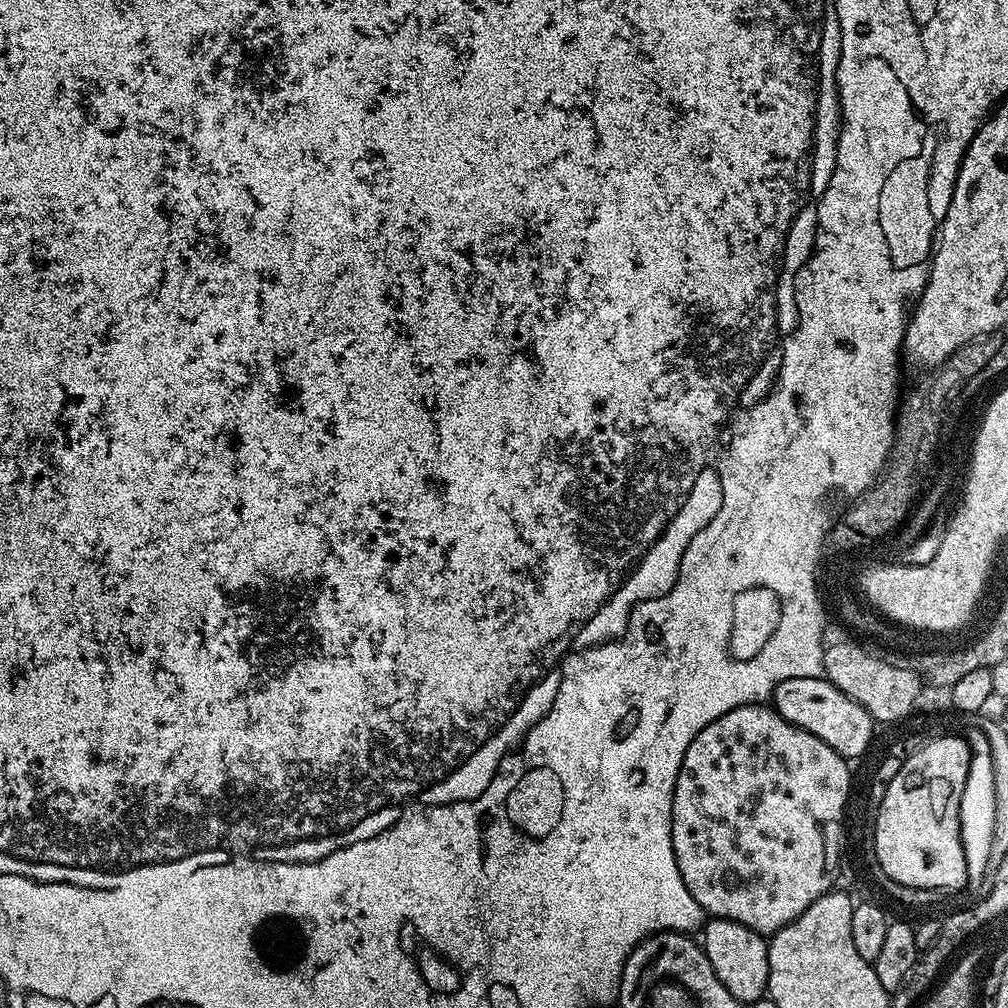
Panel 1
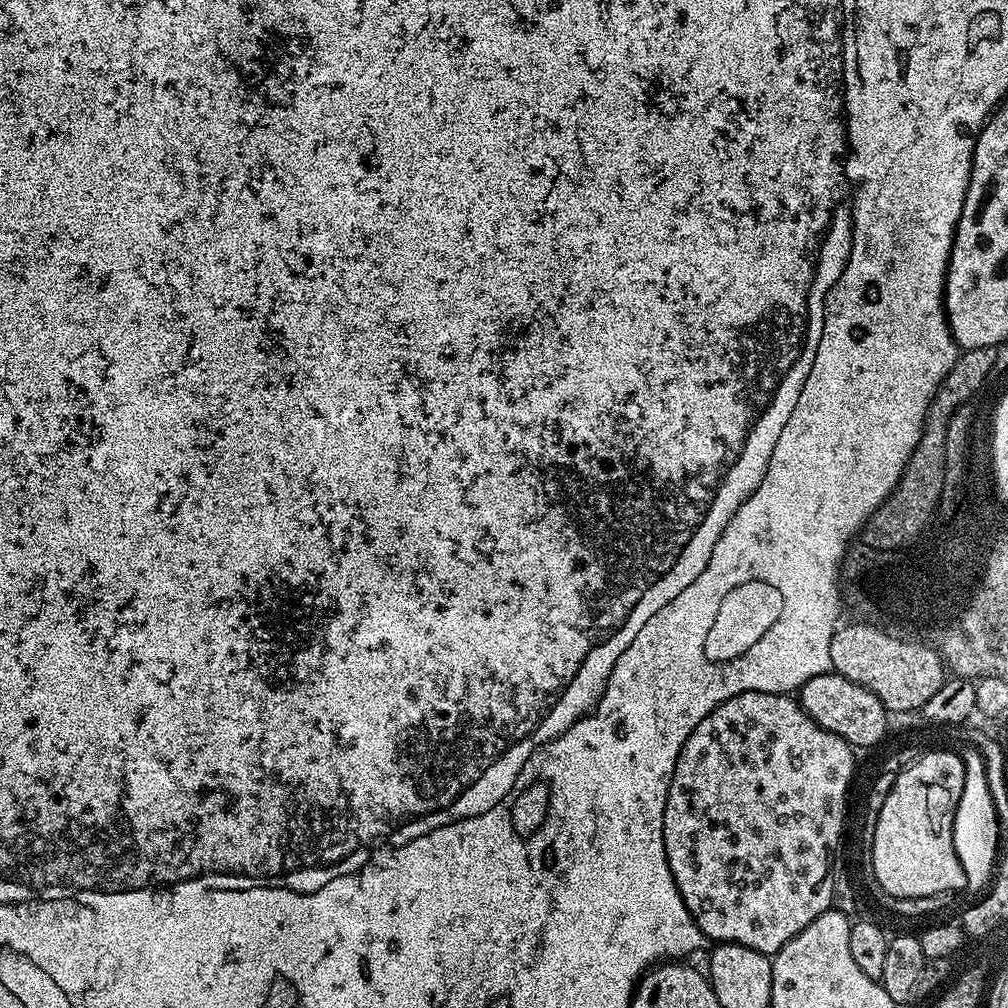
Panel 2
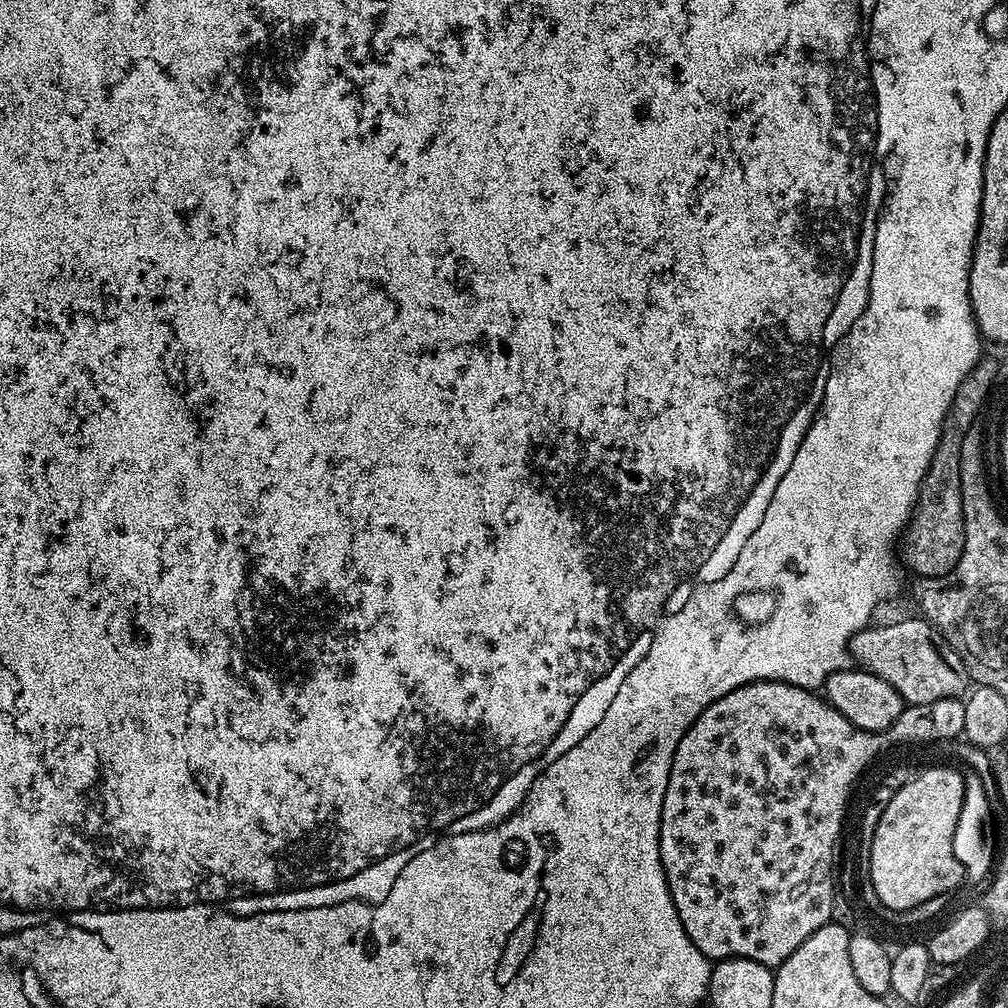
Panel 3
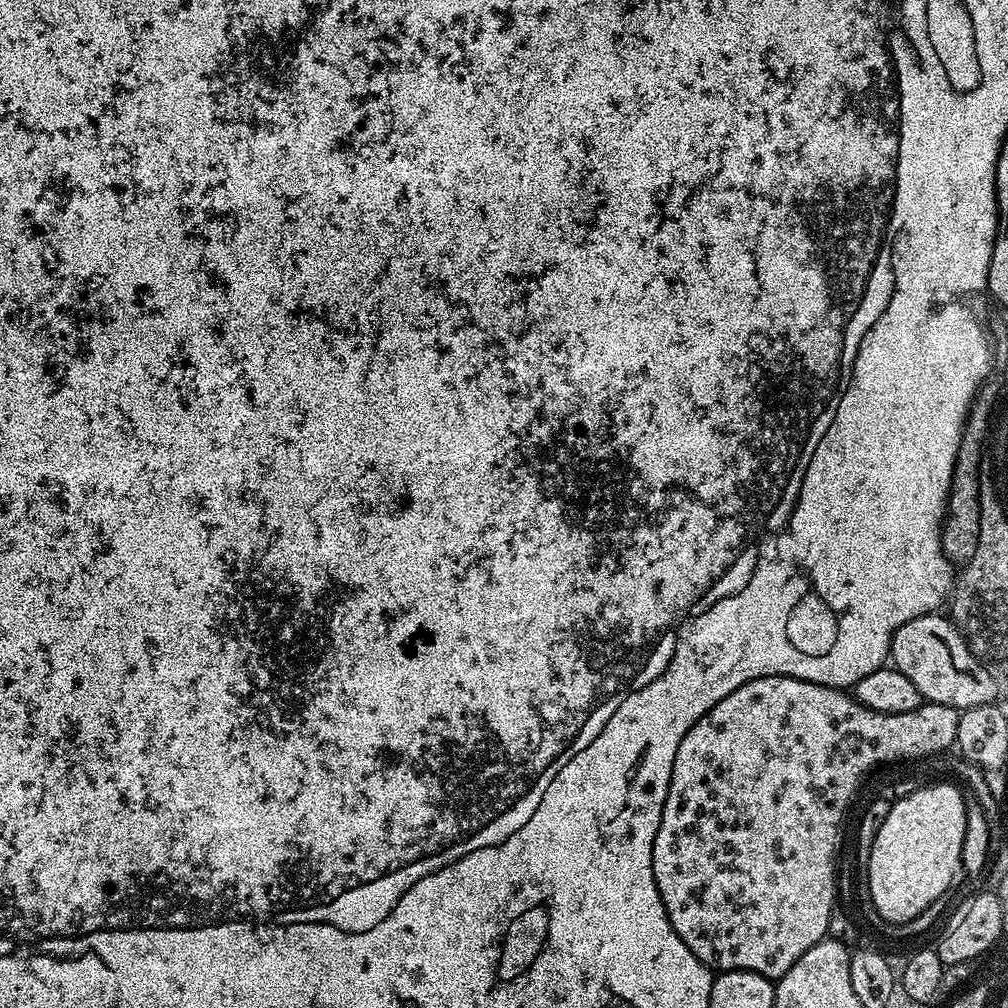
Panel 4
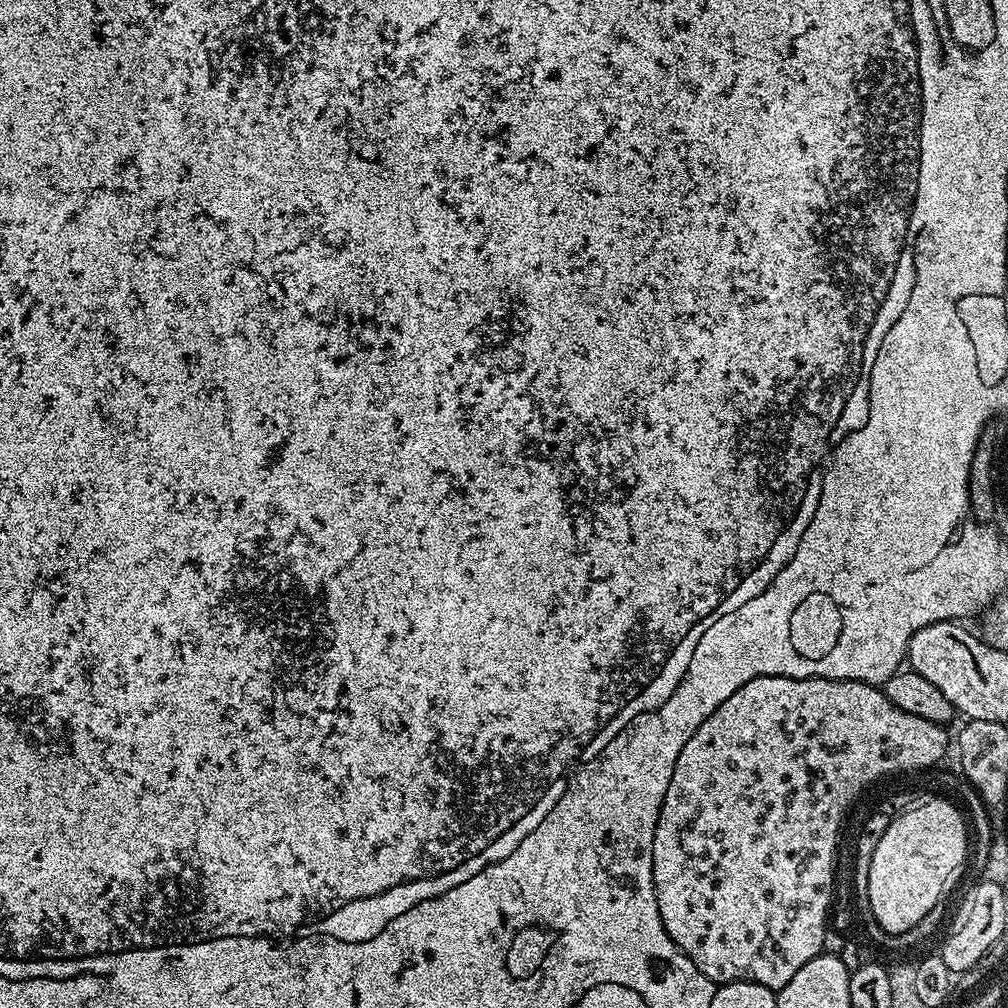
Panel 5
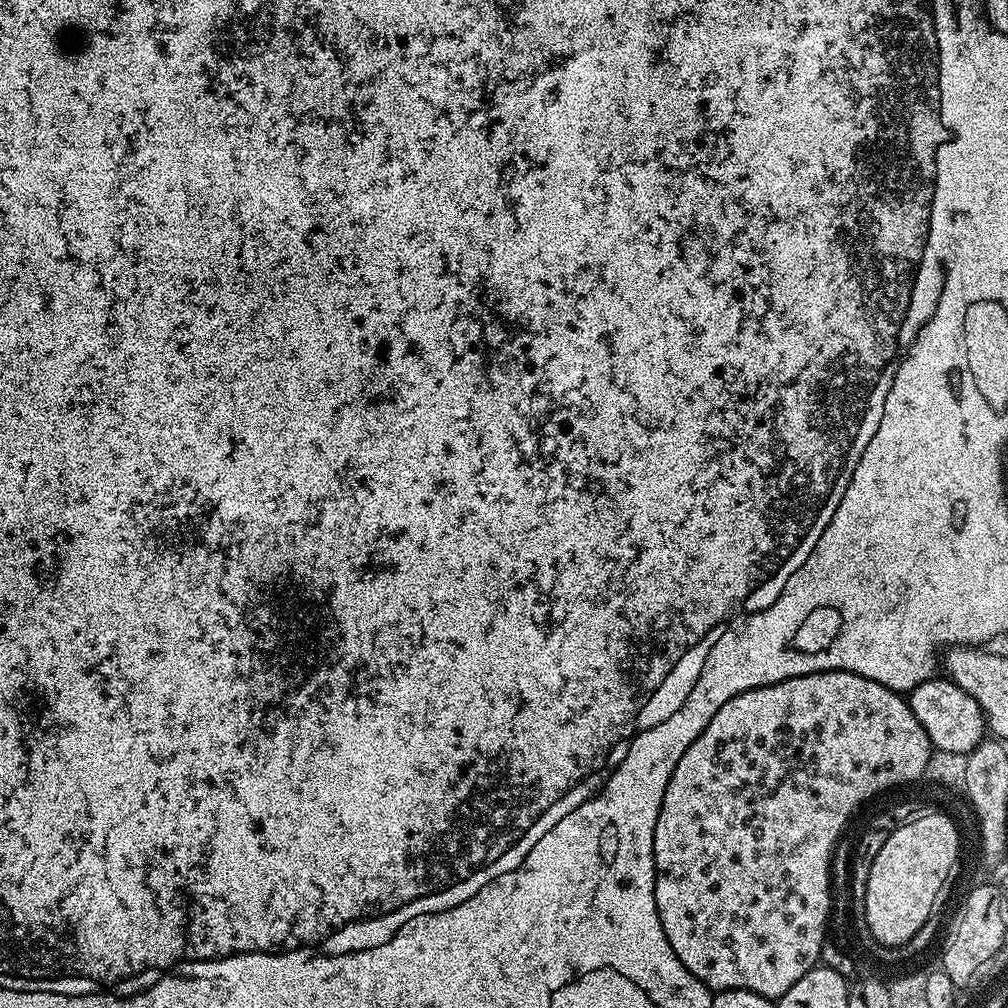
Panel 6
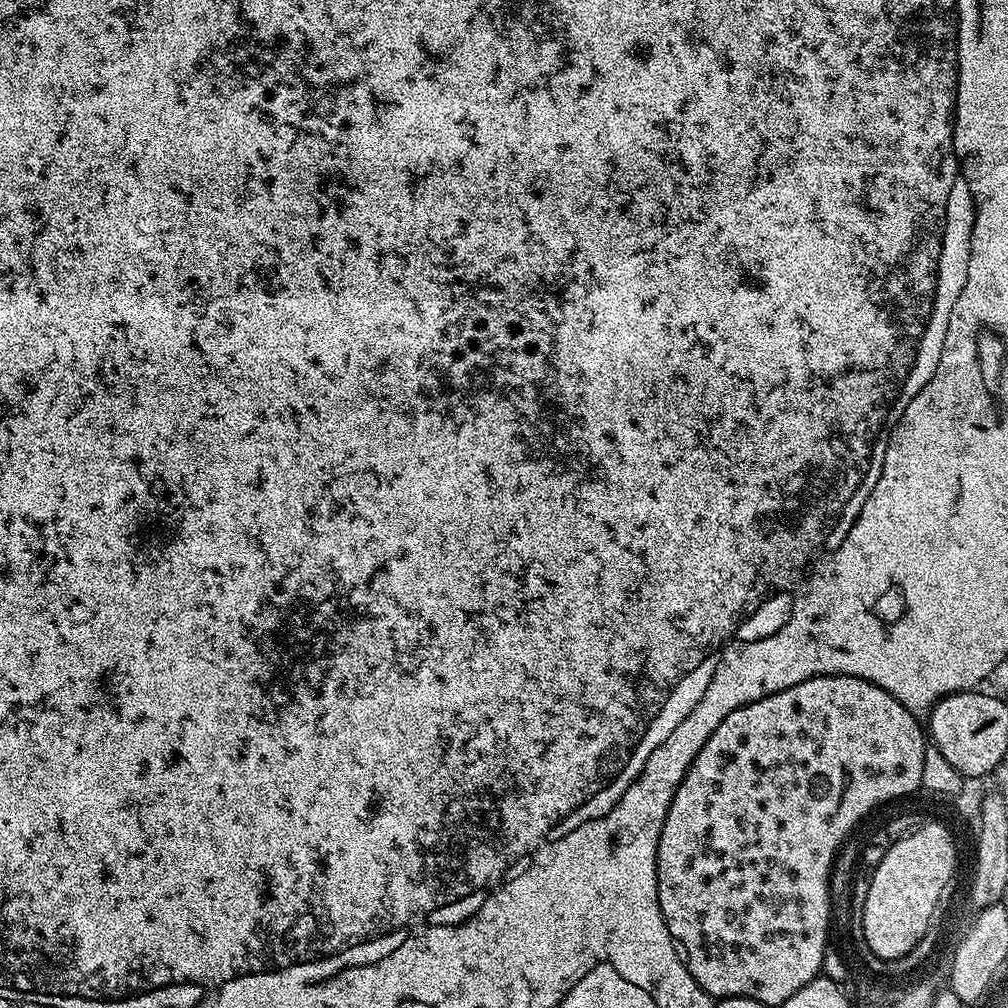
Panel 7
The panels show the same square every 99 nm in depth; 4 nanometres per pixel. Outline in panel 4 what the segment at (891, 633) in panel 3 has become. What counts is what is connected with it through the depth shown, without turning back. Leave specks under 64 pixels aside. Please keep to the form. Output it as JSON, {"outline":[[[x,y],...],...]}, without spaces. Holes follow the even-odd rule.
{"outline":[[[940,615],[919,616],[895,632],[890,653],[891,667],[906,674],[906,678],[918,686],[927,703],[957,710],[993,703],[997,699],[997,677],[968,649],[959,628],[951,619]]]}

